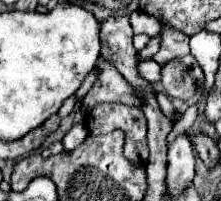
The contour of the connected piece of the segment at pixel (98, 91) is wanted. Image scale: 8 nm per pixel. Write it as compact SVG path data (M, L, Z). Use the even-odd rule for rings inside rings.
M100 57L100 75L90 93L82 99L84 113L94 109L100 103L124 103L124 105L140 105L136 89L132 89L126 79L106 61Z

